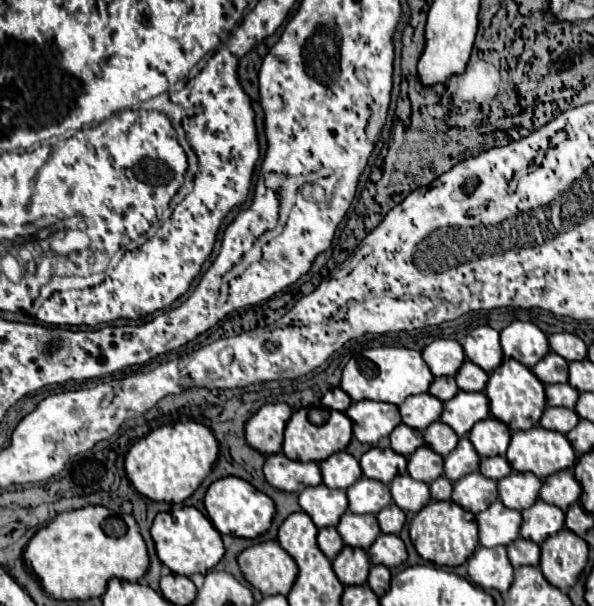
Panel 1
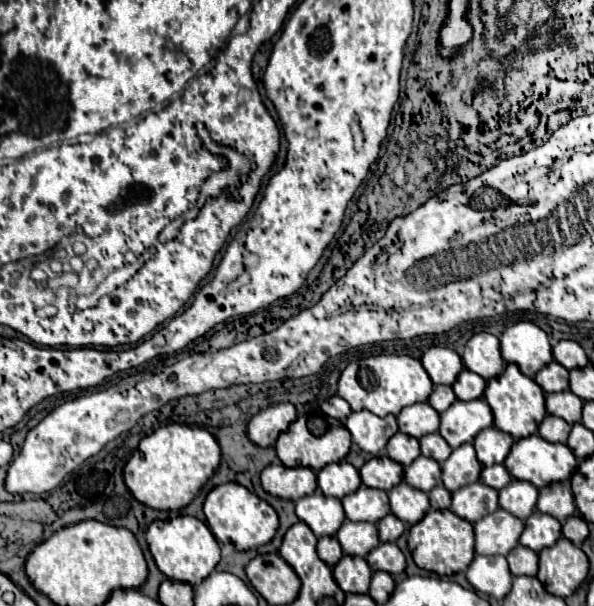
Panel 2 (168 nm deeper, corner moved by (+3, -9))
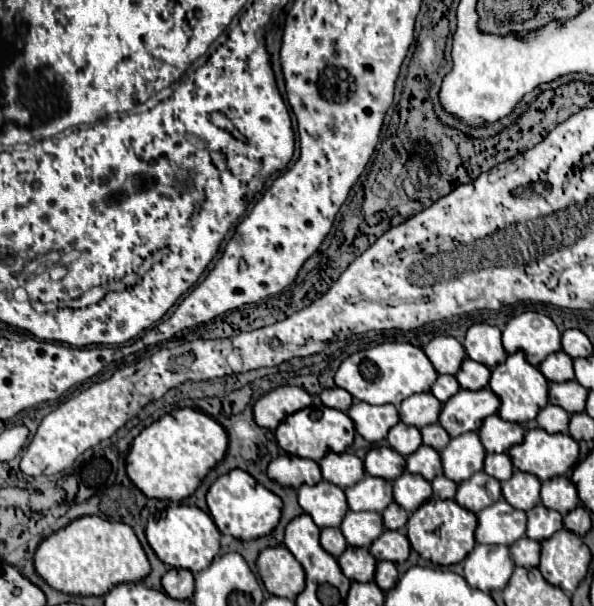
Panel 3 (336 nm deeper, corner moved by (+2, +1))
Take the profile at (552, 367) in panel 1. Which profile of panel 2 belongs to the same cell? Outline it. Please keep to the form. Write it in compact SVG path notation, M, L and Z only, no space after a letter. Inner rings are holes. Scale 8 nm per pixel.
M558 362L546 364L536 374L534 380L544 388L544 392L564 392L564 390L568 390L568 370Z

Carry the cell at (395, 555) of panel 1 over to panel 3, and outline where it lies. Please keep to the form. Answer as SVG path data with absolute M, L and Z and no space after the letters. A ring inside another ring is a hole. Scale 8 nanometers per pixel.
M385 530L369 548L369 552L377 560L389 560L389 562L405 562L411 552L411 544L407 536L399 530Z

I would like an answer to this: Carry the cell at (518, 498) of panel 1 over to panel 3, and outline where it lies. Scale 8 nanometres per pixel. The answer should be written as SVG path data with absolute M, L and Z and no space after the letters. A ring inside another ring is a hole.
M515 470L509 480L501 484L503 498L523 512L529 512L539 502L539 478L533 478L533 474L521 474L521 470Z

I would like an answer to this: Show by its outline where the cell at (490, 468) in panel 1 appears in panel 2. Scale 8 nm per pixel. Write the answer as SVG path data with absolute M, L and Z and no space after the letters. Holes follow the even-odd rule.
M494 464L494 466L490 466L490 468L484 468L484 470L482 470L480 480L482 480L484 484L488 484L488 486L496 488L496 490L502 490L504 486L508 486L508 484L510 484L512 476L508 474L508 470L506 470L506 466L504 466L504 464Z

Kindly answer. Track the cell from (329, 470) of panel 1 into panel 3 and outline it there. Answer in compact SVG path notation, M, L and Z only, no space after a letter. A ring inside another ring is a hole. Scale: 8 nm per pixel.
M331 452L323 460L319 460L319 466L323 478L341 488L349 488L365 476L363 462L349 452L341 452L341 454Z

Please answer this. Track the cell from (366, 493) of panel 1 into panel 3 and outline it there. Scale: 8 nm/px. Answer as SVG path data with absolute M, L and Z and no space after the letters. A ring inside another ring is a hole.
M369 474L355 486L347 488L345 496L351 510L383 512L393 502L391 482L385 482L385 478L373 478Z

